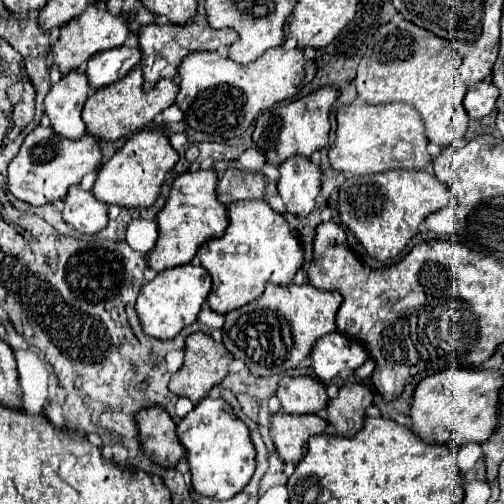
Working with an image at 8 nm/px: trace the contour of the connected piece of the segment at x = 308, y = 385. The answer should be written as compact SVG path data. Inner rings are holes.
M282 377L276 391L282 411L286 413L316 413L326 407L328 395L324 383L314 377Z

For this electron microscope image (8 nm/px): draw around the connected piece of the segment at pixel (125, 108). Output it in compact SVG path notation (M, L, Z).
M134 67L124 79L98 89L94 95L86 99L82 119L86 123L86 131L92 137L116 141L120 137L126 137L130 133L140 131L146 127L158 113L162 113L166 107L174 105L174 99L178 95L178 85L172 79L160 79L150 93L142 91L142 71L140 67Z

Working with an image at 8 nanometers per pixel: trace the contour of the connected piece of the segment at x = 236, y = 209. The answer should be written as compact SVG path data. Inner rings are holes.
M236 201L228 205L228 229L220 239L210 239L198 249L202 267L212 277L208 307L220 315L248 305L264 293L268 283L288 285L302 265L304 251L284 217L264 201Z

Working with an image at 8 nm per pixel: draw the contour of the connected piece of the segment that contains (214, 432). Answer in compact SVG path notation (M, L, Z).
M202 399L176 429L178 441L186 449L186 461L192 473L192 489L216 501L226 501L240 493L254 475L254 445L248 427L240 421L224 399Z

